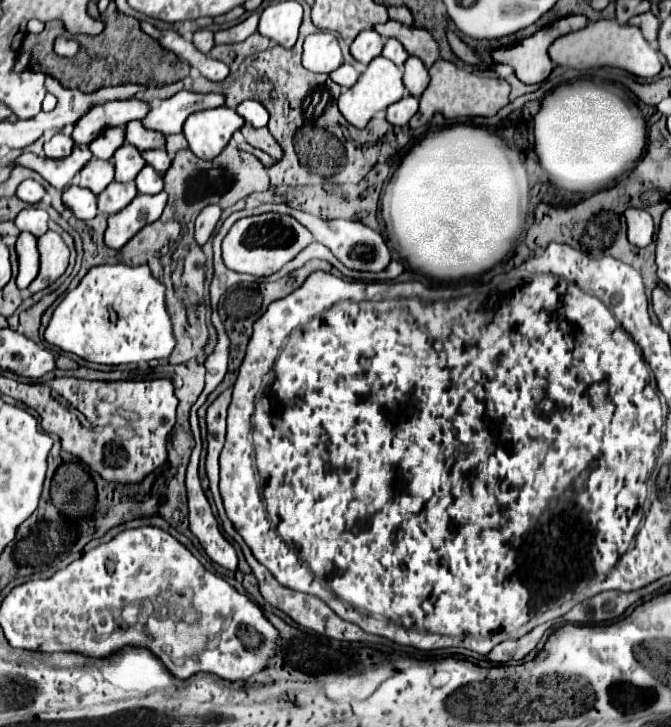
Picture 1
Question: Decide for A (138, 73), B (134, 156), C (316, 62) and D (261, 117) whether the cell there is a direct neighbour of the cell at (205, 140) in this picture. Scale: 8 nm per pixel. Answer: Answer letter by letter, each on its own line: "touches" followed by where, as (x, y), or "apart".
A: apart
B: apart
C: apart
D: touches (240, 115)

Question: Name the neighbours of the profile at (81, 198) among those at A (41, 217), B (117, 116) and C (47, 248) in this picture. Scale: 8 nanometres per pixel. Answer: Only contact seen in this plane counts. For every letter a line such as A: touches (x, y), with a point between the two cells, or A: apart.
A: apart
B: apart
C: apart

